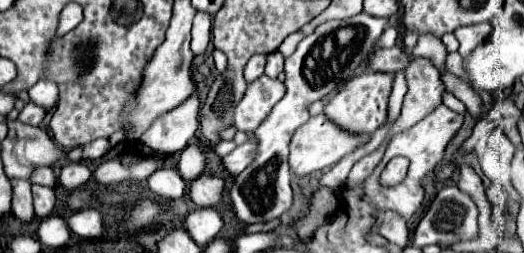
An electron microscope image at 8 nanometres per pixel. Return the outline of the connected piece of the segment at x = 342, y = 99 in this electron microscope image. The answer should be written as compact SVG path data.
M362 73L344 83L344 87L324 105L324 115L340 129L356 135L374 133L386 121L388 97L392 91L392 75L388 73Z

